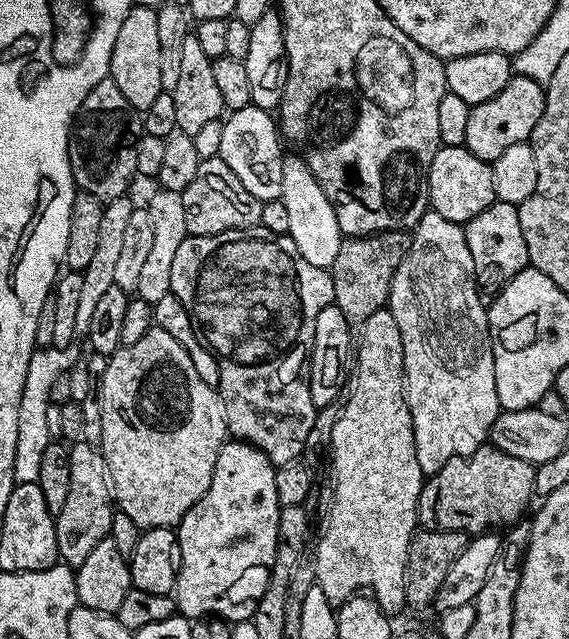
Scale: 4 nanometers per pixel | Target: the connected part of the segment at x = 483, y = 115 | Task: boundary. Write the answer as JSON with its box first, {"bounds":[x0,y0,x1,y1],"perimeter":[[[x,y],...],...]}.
{"bounds":[463,75,547,161],"perimeter":[[[512,75],[509,83],[489,99],[489,103],[472,105],[469,111],[469,124],[465,126],[463,144],[477,159],[494,161],[505,151],[505,147],[513,147],[513,143],[530,142],[533,127],[541,119],[547,102],[547,90],[540,82]]]}

